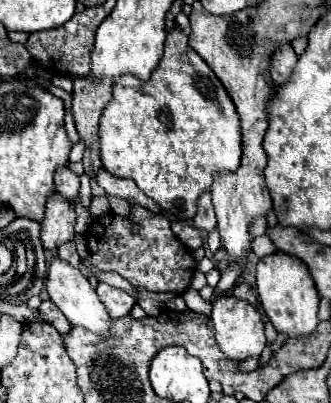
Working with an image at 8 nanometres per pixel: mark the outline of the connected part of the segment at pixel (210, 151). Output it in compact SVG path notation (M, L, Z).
M174 25L166 37L164 57L152 71L148 81L134 75L122 75L114 81L112 101L100 119L100 159L106 171L116 177L132 179L150 199L154 199L166 213L178 219L192 219L198 197L210 189L212 175L218 171L236 171L242 157L242 137L238 113L226 95L222 83L206 61L188 45L188 37Z

